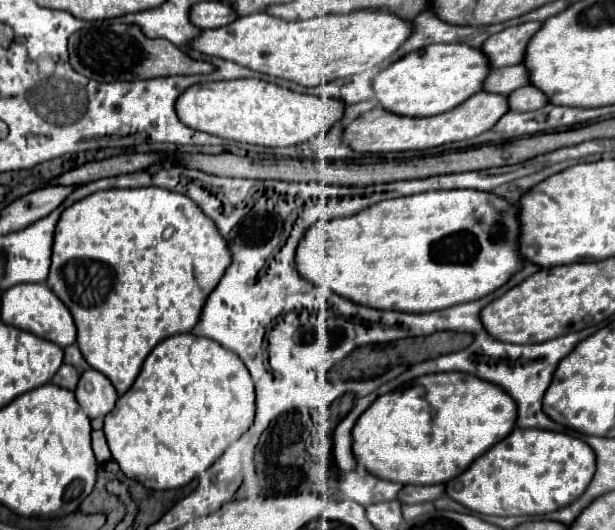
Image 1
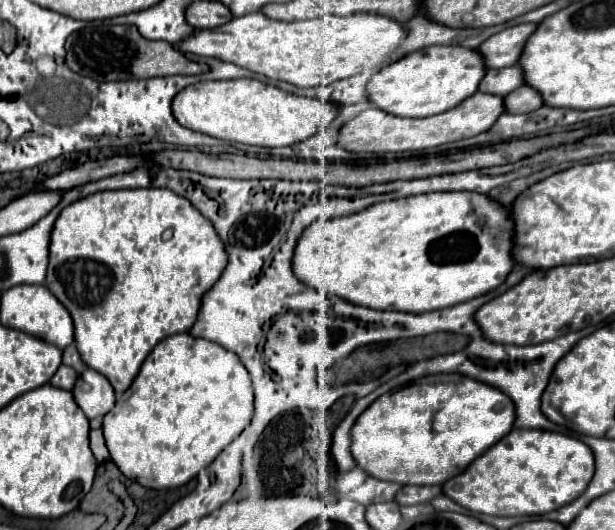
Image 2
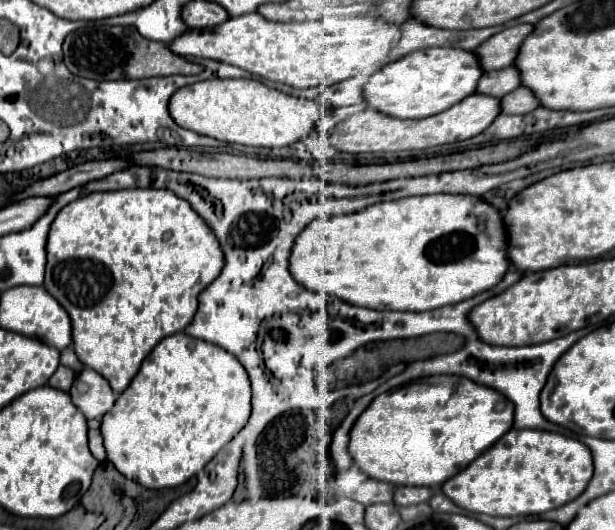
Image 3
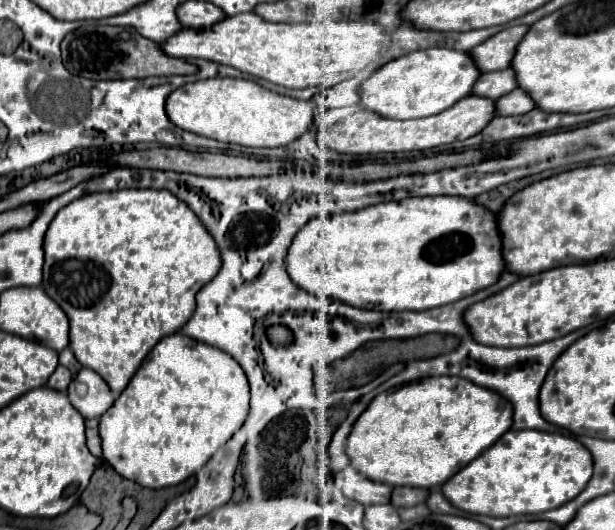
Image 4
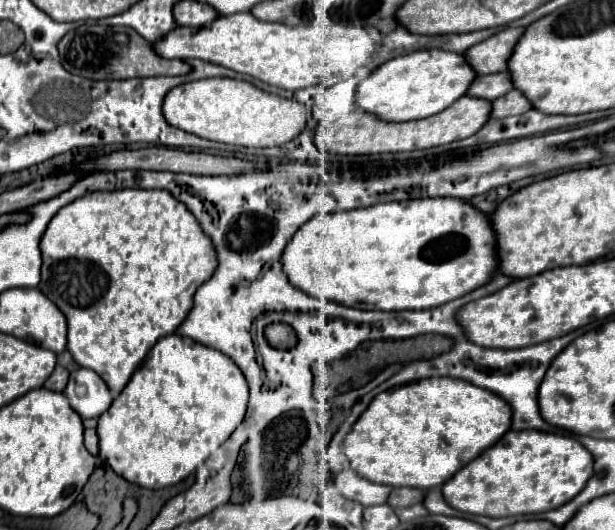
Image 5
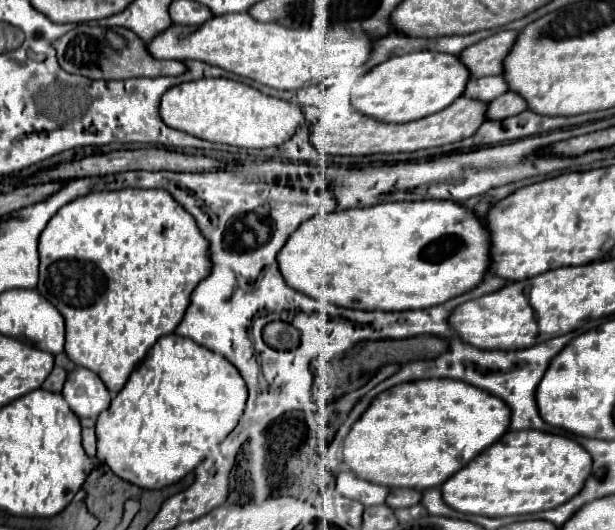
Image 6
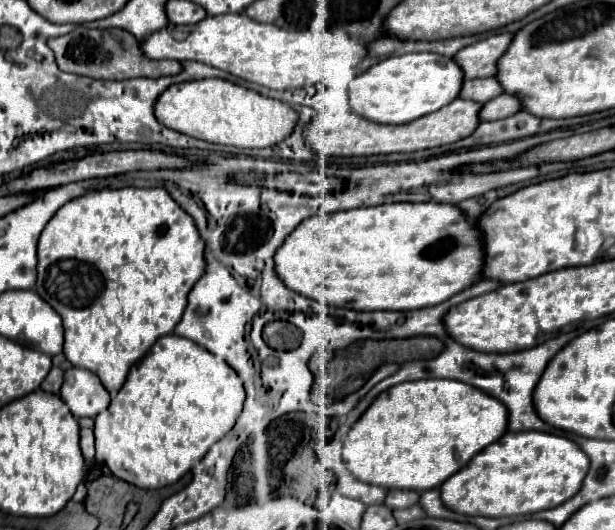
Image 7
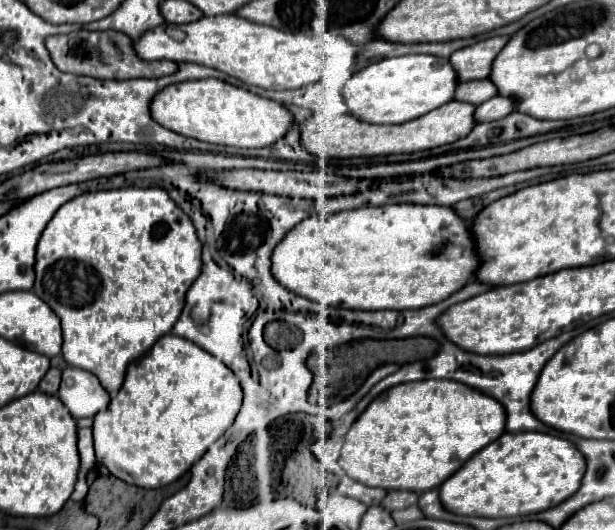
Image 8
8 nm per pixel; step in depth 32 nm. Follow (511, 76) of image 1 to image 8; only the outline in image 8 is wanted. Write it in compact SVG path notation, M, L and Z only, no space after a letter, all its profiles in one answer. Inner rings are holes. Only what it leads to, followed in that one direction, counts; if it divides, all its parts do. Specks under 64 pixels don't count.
M484 78L484 80L472 80L472 82L460 82L458 88L456 88L456 96L454 100L460 100L460 102L468 102L468 104L482 104L490 98L496 96L496 88L494 84Z

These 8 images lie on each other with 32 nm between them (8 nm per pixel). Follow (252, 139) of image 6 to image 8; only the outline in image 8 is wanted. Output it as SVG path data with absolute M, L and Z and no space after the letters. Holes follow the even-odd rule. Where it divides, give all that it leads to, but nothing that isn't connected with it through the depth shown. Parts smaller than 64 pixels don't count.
M216 78L178 82L162 88L152 98L152 118L156 118L160 126L180 132L182 136L236 148L272 146L292 124L292 114L282 104Z

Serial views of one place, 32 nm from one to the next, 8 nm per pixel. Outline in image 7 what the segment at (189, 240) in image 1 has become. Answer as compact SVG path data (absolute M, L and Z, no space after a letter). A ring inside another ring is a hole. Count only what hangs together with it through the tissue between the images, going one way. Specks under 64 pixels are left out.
M164 188L96 190L64 204L46 224L38 240L38 280L34 290L62 318L66 360L96 372L110 396L116 396L130 366L180 322L188 292L204 274L204 268L204 242L194 220L184 214Z

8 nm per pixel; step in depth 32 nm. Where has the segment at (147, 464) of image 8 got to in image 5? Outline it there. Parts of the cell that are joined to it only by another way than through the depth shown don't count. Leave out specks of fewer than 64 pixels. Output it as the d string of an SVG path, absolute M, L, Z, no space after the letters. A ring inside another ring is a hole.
M180 334L164 336L112 406L100 414L98 458L142 488L158 490L178 484L236 430L246 406L246 378L228 356Z

